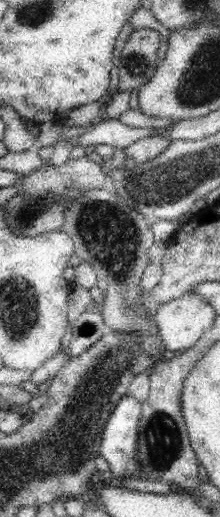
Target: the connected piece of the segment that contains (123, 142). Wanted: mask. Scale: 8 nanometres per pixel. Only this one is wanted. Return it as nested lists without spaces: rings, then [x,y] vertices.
[[[109,119],[96,125],[92,131],[84,133],[77,146],[108,145],[115,150],[123,150],[140,139],[150,137],[155,131],[150,128],[133,128],[120,122],[119,119]]]

